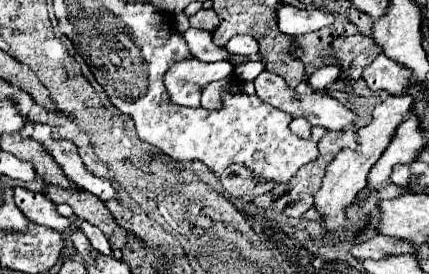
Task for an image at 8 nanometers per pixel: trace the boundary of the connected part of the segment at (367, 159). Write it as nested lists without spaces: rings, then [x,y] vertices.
[[[389,96],[385,102],[375,106],[371,112],[371,122],[367,122],[365,126],[361,126],[357,130],[357,136],[359,136],[357,150],[349,150],[349,148],[341,150],[333,158],[333,162],[327,166],[323,184],[315,196],[315,208],[319,210],[319,214],[323,218],[325,230],[335,232],[341,226],[347,226],[345,208],[351,206],[357,200],[357,192],[367,186],[367,172],[373,168],[375,160],[379,160],[379,156],[385,152],[387,144],[395,136],[395,130],[405,120],[407,112],[411,112],[411,104],[413,104],[411,96]]]

